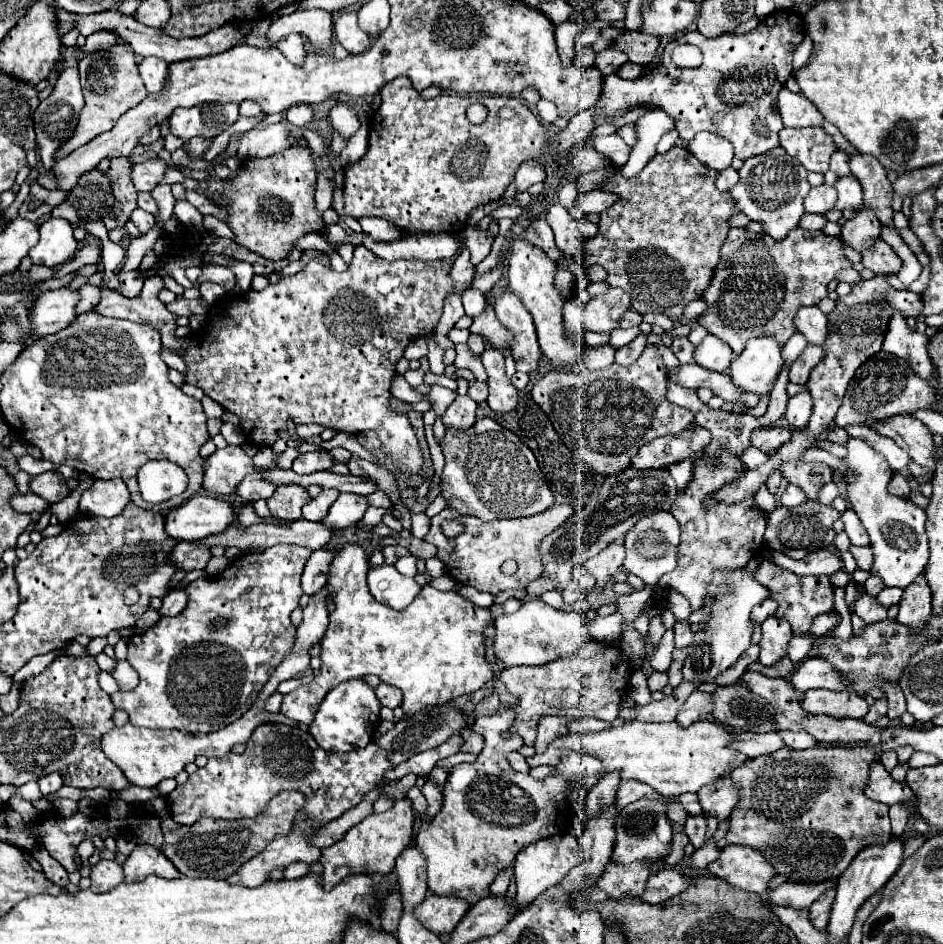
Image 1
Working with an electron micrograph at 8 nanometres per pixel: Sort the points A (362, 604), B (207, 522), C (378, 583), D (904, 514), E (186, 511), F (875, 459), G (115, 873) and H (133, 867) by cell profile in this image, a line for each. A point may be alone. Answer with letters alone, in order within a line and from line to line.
A
B E
C
D F
G
H

